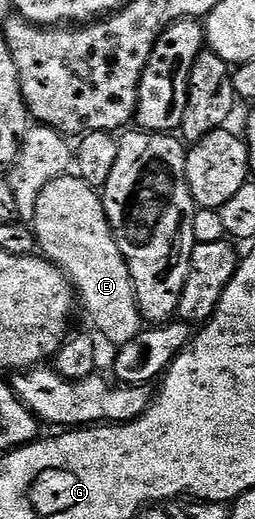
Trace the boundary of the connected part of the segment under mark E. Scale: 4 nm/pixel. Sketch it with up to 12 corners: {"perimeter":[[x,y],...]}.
{"perimeter":[[38,188],[38,250],[116,348],[139,335],[129,265],[100,192]]}

